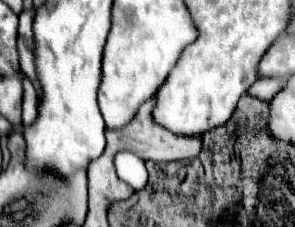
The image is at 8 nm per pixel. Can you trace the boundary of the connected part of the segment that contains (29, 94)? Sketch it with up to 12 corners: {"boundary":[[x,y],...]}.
{"boundary":[[23,75],[23,125],[37,115],[37,93]]}

